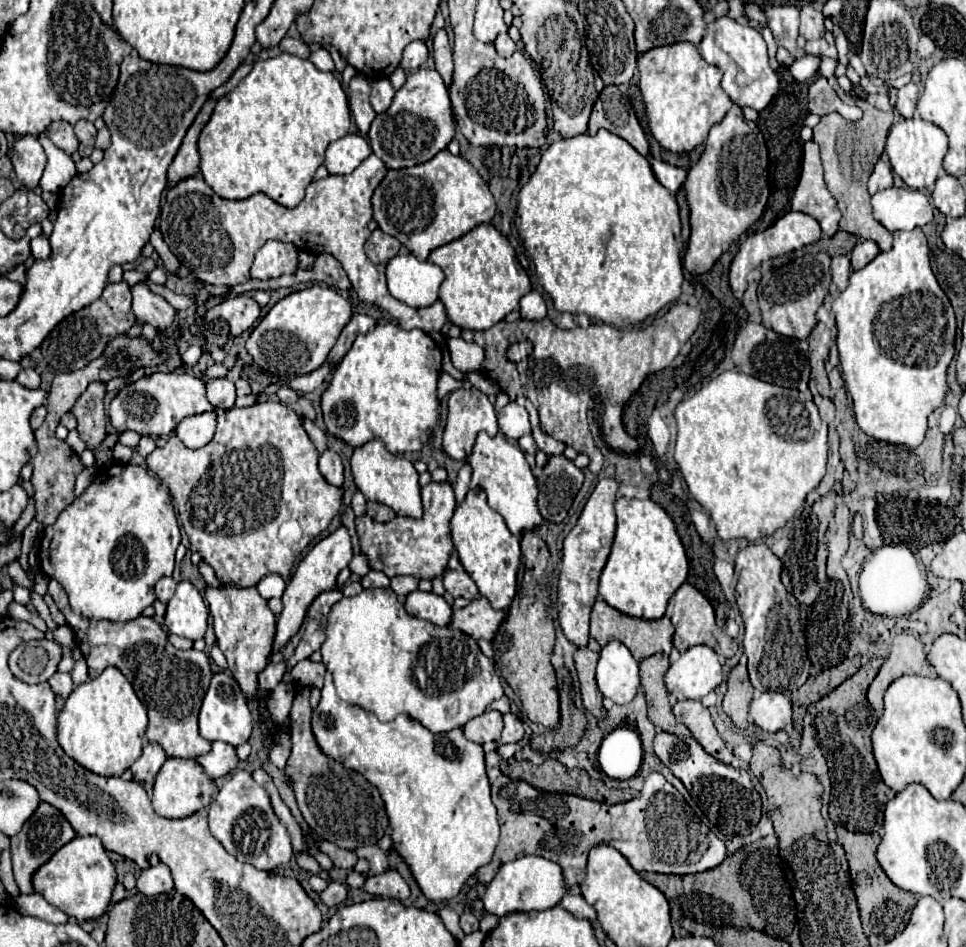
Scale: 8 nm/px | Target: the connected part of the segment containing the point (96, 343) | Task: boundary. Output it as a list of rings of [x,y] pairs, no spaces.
[[[127,282],[107,284],[101,298],[97,298],[93,304],[81,308],[79,312],[67,316],[63,322],[59,322],[49,336],[41,344],[41,354],[45,362],[55,368],[57,372],[73,372],[79,368],[85,368],[91,360],[99,358],[105,350],[105,346],[117,338],[119,334],[125,334],[135,324],[135,314],[131,310],[131,288]]]

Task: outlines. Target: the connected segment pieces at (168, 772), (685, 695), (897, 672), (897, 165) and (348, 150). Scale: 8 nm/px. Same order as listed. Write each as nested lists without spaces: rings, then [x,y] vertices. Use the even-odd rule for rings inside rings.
[[[167,758],[161,766],[153,786],[153,808],[163,818],[185,818],[209,806],[213,782],[203,772],[201,764],[193,758]]]
[[[709,646],[685,650],[665,672],[665,688],[679,700],[701,700],[721,684],[721,664]]]
[[[899,634],[893,640],[891,654],[881,666],[877,678],[869,686],[869,704],[875,708],[875,712],[881,716],[883,712],[883,694],[889,688],[889,684],[905,674],[919,674],[919,676],[929,676],[929,662],[925,658],[923,644],[911,636],[911,634]]]
[[[919,116],[899,120],[889,130],[885,152],[891,160],[895,174],[899,174],[909,188],[925,190],[933,186],[933,182],[941,174],[941,162],[943,162],[943,156],[947,154],[947,134],[933,122],[927,122]]]
[[[347,134],[327,146],[325,166],[329,174],[349,174],[371,154],[369,142],[359,134]]]

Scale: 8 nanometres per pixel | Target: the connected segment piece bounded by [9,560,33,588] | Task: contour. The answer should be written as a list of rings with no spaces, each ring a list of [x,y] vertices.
[[[13,560],[13,562],[9,564],[9,576],[11,576],[13,584],[17,584],[17,586],[25,586],[25,588],[31,588],[31,586],[33,586],[33,582],[27,578],[27,574],[23,572],[23,568],[19,566],[17,560]]]

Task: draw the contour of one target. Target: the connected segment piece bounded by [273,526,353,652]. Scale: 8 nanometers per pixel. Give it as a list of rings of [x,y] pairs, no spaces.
[[[339,526],[327,538],[317,542],[315,548],[299,562],[299,566],[297,566],[295,574],[291,576],[291,580],[287,582],[287,588],[285,588],[285,594],[283,594],[283,612],[277,618],[277,634],[275,634],[273,652],[281,650],[285,646],[285,642],[289,642],[289,638],[293,634],[297,634],[297,630],[299,630],[303,618],[305,618],[305,610],[309,610],[309,602],[313,602],[313,598],[317,594],[321,594],[321,590],[331,590],[335,586],[337,574],[343,568],[347,568],[347,564],[351,562],[351,556],[353,556],[351,536],[349,536],[345,526]]]

